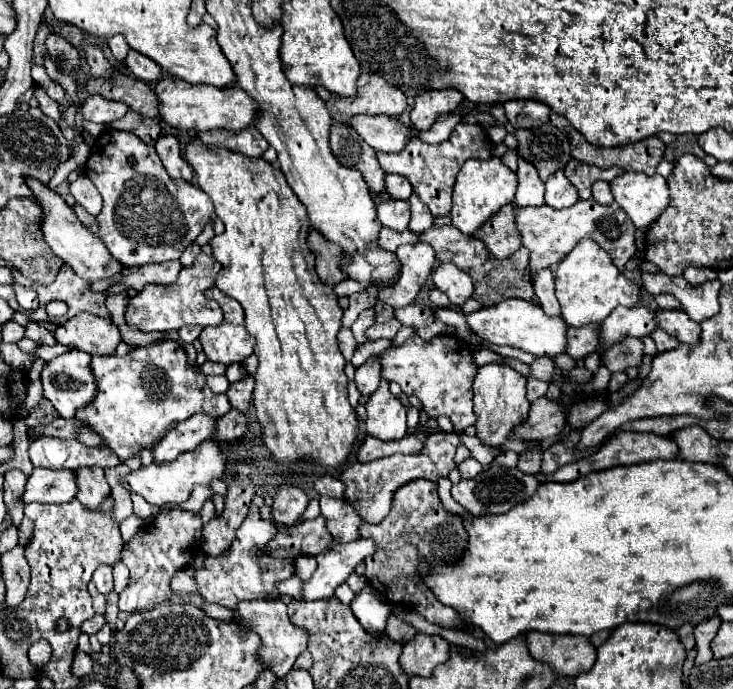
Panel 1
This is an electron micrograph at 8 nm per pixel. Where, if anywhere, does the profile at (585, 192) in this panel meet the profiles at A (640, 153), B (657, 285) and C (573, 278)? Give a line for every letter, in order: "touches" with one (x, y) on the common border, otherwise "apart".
A: touches (598, 166)
B: apart
C: apart

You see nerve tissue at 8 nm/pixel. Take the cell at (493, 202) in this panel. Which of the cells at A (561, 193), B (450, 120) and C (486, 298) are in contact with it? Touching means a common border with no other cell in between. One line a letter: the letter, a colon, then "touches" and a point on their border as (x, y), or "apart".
A: apart
B: apart
C: touches (461, 231)

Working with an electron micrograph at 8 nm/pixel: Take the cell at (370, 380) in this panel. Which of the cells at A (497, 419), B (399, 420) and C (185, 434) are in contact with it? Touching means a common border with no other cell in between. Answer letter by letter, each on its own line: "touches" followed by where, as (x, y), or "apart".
A: apart
B: touches (376, 388)
C: apart

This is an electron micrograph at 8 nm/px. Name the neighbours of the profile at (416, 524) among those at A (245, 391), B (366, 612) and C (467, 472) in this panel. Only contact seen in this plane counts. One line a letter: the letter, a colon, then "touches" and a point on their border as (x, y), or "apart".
A: apart
B: touches (379, 594)
C: apart

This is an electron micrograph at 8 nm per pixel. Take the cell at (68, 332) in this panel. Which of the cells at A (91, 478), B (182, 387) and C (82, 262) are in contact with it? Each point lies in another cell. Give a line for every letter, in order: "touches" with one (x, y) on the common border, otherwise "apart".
A: apart
B: touches (103, 355)
C: apart

